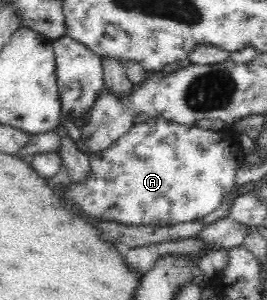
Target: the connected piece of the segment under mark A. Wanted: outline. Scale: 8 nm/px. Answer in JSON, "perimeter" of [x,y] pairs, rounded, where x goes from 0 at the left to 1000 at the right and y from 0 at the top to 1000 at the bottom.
{"perimeter":[[[599,390],[558,393],[543,410],[498,417],[498,423],[464,443],[412,493],[397,493],[371,510],[333,513],[337,560],[333,590],[307,610],[270,610],[247,643],[225,643],[225,653],[240,650],[232,663],[281,700],[322,707],[333,720],[352,727],[401,727],[401,733],[434,737],[491,753],[592,753],[592,750],[648,750],[659,743],[700,743],[727,733],[760,733],[775,713],[801,707],[816,693],[854,647],[876,637],[876,627],[891,620],[884,583],[895,567],[899,540],[906,540],[914,510],[906,503],[899,473],[876,460],[861,460],[854,447],[831,447],[831,440],[801,437],[794,430],[760,430],[734,413],[719,420],[667,417],[659,410],[622,403]]]}

